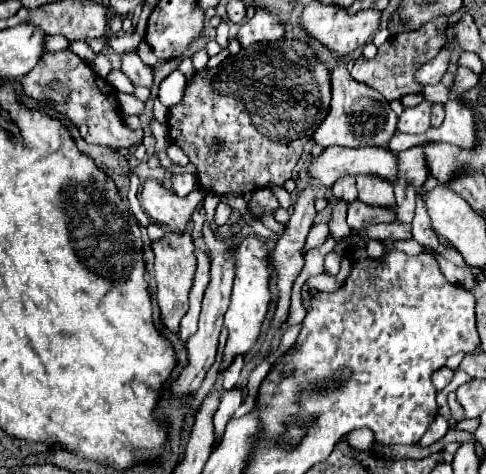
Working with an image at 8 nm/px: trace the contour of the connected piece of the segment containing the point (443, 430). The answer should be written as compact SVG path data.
M437 416L437 418L433 420L433 424L429 426L427 434L421 438L421 442L419 442L419 444L421 444L423 448L427 448L427 446L431 446L431 444L439 442L447 432L449 432L449 424L447 424L447 420L445 420L443 416Z

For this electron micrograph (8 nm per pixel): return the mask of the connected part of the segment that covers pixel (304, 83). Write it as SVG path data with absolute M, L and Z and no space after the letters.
M283 38L283 40L277 40L277 42L259 42L259 44L251 44L249 48L241 48L241 52L237 56L227 56L219 64L217 70L203 70L203 72L195 74L195 80L191 84L187 84L187 92L185 92L183 102L169 110L169 136L179 148L185 150L185 154L191 158L191 162L199 168L199 184L201 184L201 188L205 188L205 190L209 190L213 194L227 194L227 192L245 194L245 192L265 188L269 184L283 186L291 178L297 160L301 158L303 146L311 140L317 126L329 114L329 106L331 106L331 74L325 68L325 64L315 56L313 48L305 40Z

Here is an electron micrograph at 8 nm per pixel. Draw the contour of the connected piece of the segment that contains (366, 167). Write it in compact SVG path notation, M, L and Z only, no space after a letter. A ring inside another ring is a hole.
M361 146L361 148L327 148L319 158L311 162L311 178L323 186L333 188L341 176L369 174L383 178L391 184L397 182L397 156L383 146Z

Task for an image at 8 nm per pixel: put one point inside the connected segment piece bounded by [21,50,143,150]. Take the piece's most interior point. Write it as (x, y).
(62, 81)

